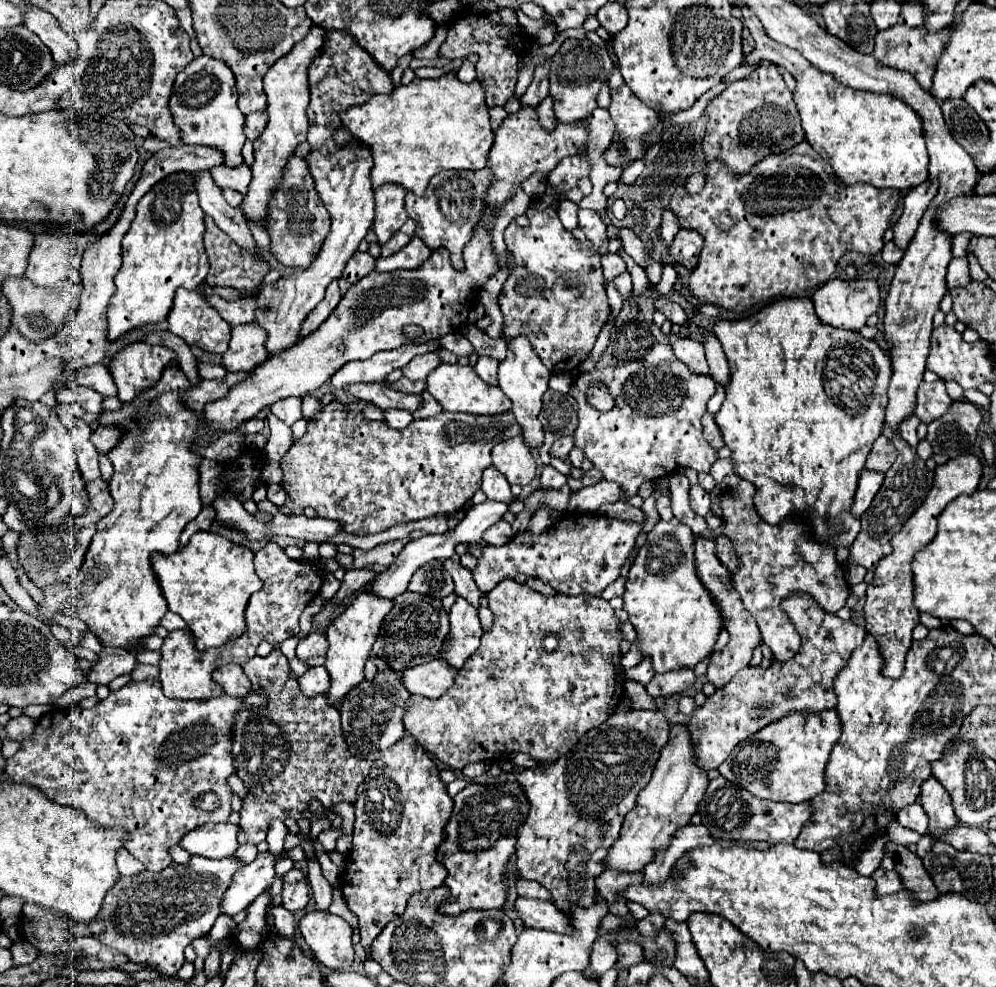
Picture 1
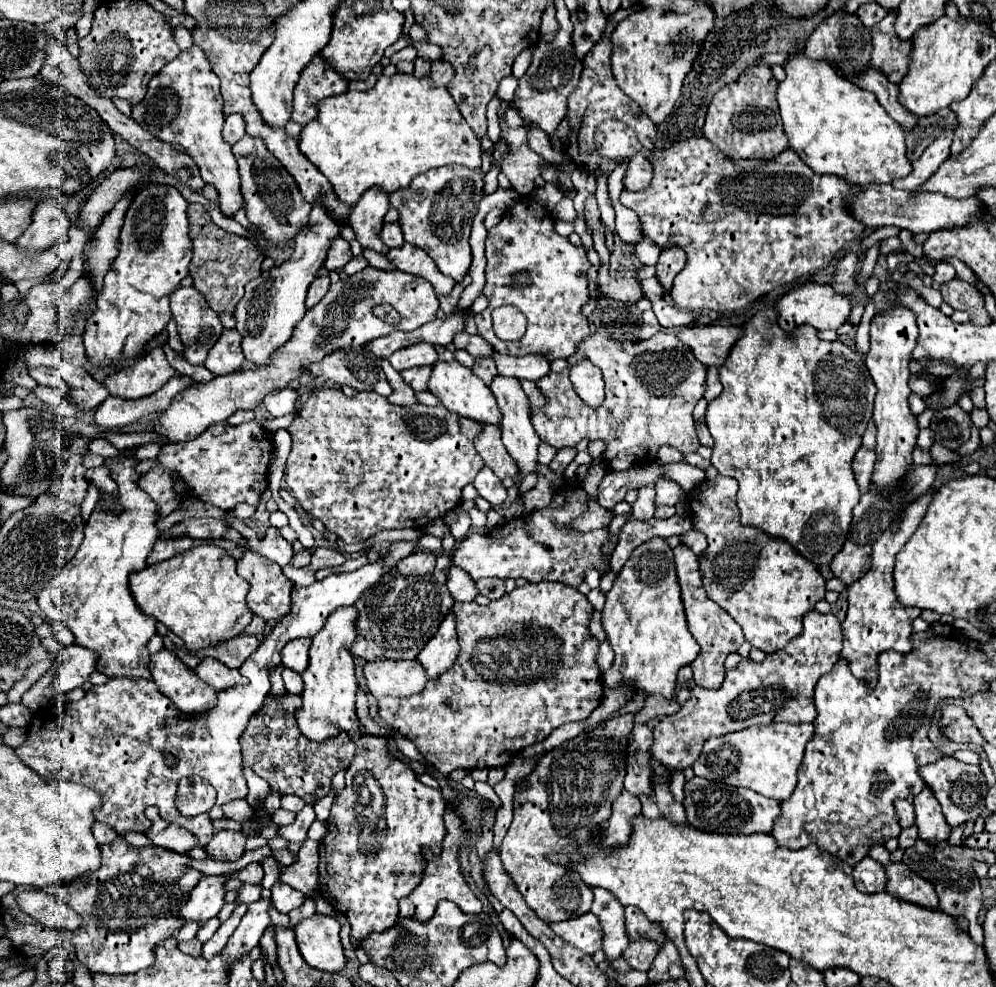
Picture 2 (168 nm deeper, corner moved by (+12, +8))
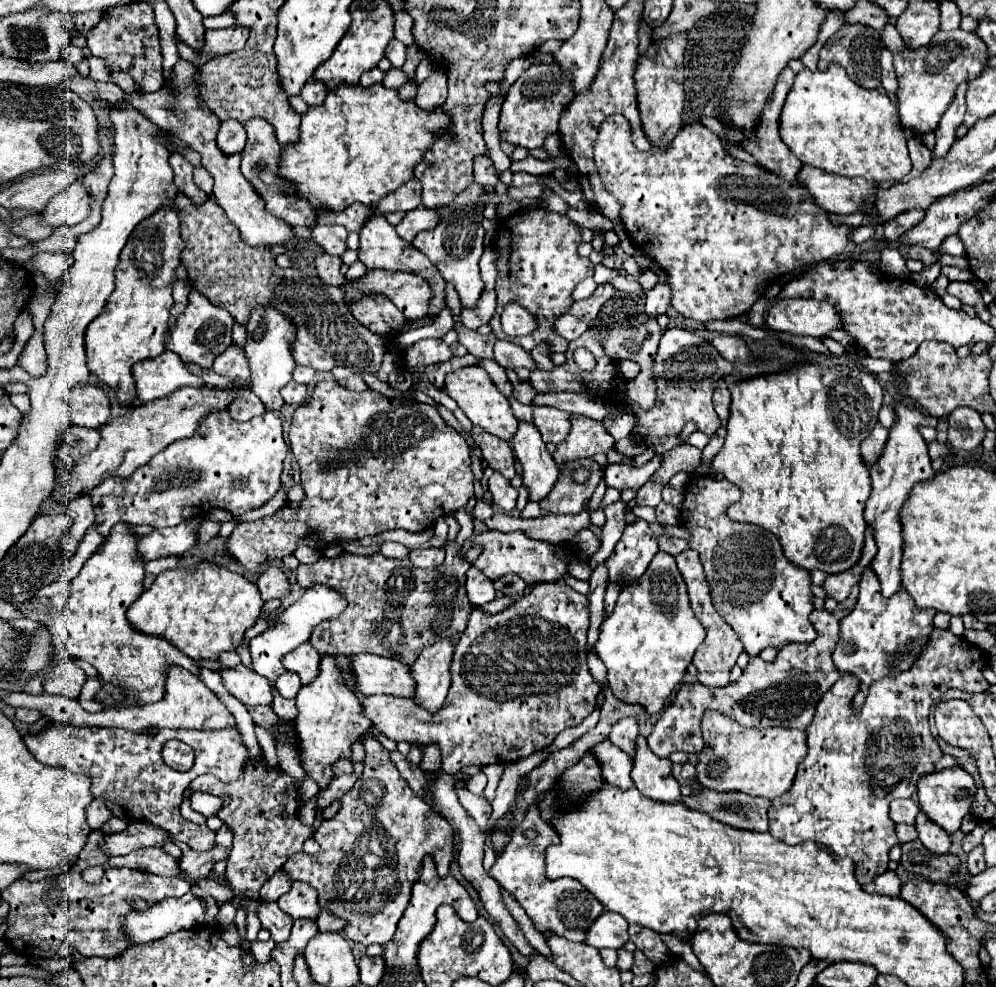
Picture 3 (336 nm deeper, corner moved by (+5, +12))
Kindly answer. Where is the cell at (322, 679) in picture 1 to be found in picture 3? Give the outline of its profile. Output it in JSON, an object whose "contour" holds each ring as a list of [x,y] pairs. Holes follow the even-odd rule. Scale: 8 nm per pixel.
{"contour":[[[286,671],[284,675],[278,677],[278,681],[274,683],[274,687],[280,691],[282,697],[286,697],[286,699],[294,699],[296,693],[298,693],[298,689],[300,689],[302,685],[300,685],[300,677],[298,677],[296,673]]]}

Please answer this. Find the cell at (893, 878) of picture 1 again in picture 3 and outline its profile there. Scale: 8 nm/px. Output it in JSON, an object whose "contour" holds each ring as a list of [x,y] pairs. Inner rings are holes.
{"contour":[[[886,871],[880,877],[874,877],[874,881],[866,883],[862,889],[866,893],[878,893],[878,895],[890,895],[890,897],[898,897],[900,895],[900,877],[896,875],[896,871]]]}

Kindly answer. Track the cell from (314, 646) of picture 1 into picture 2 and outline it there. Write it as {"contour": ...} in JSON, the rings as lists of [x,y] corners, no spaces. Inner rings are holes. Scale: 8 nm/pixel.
{"contour":[[[293,639],[285,645],[285,649],[281,651],[281,663],[287,669],[293,669],[297,673],[303,673],[309,665],[309,651],[311,647],[311,639]]]}

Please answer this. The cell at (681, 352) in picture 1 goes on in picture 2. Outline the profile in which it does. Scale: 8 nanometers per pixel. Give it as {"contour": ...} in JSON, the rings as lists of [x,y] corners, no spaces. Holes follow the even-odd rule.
{"contour":[[[709,325],[709,327],[683,327],[679,331],[679,341],[685,343],[695,357],[709,365],[709,367],[721,367],[735,345],[735,341],[743,335],[739,327],[721,327],[721,325]]]}

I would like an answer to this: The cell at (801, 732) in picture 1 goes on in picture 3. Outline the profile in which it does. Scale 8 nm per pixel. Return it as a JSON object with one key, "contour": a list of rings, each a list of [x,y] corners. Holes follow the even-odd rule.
{"contour":[[[708,713],[708,717],[704,717],[702,733],[706,745],[698,755],[700,763],[696,765],[696,777],[700,785],[716,791],[744,791],[776,799],[790,789],[798,765],[808,751],[804,731],[784,727],[744,729],[718,713]]]}

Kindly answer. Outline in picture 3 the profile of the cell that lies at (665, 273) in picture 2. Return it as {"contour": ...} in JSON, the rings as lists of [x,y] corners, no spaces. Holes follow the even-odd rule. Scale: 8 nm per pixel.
{"contour":[[[666,277],[664,283],[656,283],[650,291],[646,291],[646,313],[658,317],[668,311],[670,301],[672,301],[672,287]]]}

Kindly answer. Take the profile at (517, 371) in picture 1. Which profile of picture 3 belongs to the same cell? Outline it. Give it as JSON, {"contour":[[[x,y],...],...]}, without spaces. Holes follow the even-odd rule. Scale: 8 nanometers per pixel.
{"contour":[[[518,421],[518,431],[512,437],[512,447],[522,463],[522,481],[530,489],[530,499],[540,501],[554,487],[558,469],[552,455],[546,451],[540,431],[530,421]]]}

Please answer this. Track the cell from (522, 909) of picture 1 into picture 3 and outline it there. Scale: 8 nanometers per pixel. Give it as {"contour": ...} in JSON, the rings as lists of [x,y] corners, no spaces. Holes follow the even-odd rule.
{"contour":[[[604,911],[590,925],[584,941],[596,949],[604,949],[604,947],[620,949],[628,941],[628,921],[624,921],[624,917],[620,917],[618,913]]]}

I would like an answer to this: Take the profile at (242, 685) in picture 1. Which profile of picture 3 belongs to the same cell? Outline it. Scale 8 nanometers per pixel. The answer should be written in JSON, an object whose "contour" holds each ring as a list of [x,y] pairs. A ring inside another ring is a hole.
{"contour":[[[236,665],[232,669],[222,669],[220,677],[222,677],[224,687],[234,697],[238,697],[246,707],[272,703],[272,685],[254,669]]]}

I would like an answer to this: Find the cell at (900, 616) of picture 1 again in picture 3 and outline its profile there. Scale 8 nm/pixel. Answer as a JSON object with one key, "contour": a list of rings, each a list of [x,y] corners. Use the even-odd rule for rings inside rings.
{"contour":[[[870,567],[864,569],[860,579],[860,597],[854,611],[840,621],[840,639],[832,653],[840,673],[852,673],[860,679],[860,693],[854,697],[854,707],[860,709],[866,701],[870,683],[888,673],[900,673],[912,667],[912,661],[926,645],[930,631],[934,629],[934,609],[916,609],[906,589],[896,591],[892,597],[880,593],[880,581]]]}

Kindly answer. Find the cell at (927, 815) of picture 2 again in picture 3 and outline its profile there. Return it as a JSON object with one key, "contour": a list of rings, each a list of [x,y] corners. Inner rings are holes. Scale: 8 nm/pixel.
{"contour":[[[920,809],[920,813],[916,815],[916,829],[918,829],[918,837],[920,841],[936,855],[942,855],[950,849],[952,845],[952,839],[950,835],[940,827],[936,825],[934,821],[928,819],[928,815]]]}

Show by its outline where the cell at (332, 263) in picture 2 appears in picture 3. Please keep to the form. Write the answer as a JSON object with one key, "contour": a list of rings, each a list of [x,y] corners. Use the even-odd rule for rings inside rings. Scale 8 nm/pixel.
{"contour":[[[316,225],[312,229],[312,239],[328,253],[328,255],[338,255],[342,257],[346,247],[346,229],[342,225]]]}

